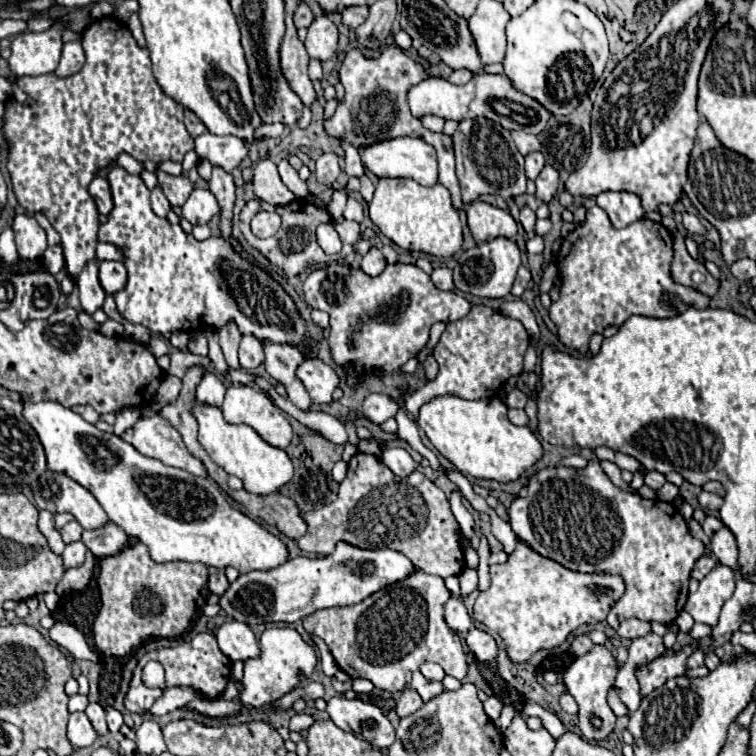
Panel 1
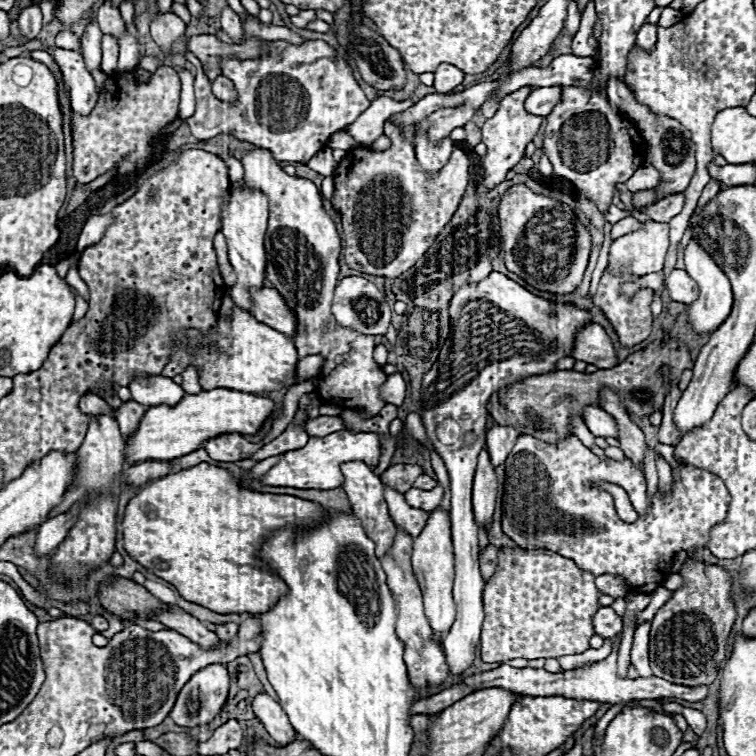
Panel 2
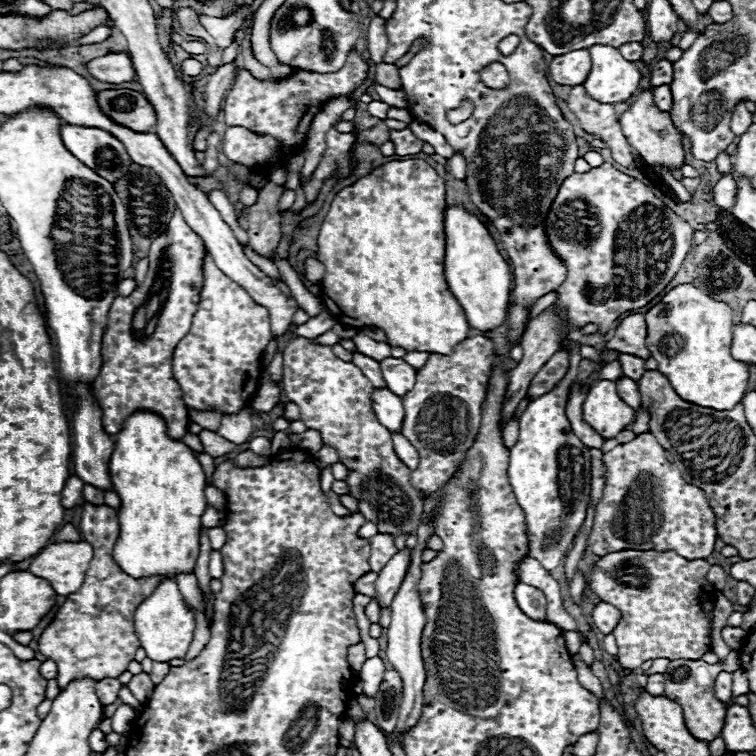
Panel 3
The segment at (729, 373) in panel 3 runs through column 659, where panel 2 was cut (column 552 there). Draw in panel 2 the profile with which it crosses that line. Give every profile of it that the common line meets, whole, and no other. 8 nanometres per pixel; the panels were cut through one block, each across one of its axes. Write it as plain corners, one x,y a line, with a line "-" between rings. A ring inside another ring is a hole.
492,270
488,278
484,278
478,284
464,284
460,286
452,300
448,302
448,312
452,320
458,320
460,310
464,304
472,300
484,300
496,306
500,312
504,312
508,318
524,322
524,328
532,334
520,334
520,350
516,346
512,350
500,350
498,360
494,360
494,366
458,366
458,360
454,356
442,358
424,374
422,380
422,422
428,434
428,440
432,442
434,450
442,456
448,474
450,474
450,486
452,486
452,508
450,508
450,520
452,520
452,540
454,540
454,604
456,604
456,620
444,638
444,650
446,650
446,662
450,666
452,674
462,674
472,660
476,658
476,646
480,642
480,628
484,620
482,612
482,588
484,580
480,576
478,568
478,524
474,520
472,512
472,478
476,470
478,452
482,450
486,442
486,420
488,410
486,402
494,392
500,388
506,388
508,384
522,380
530,374
542,374
556,370
556,362
560,358
566,358
574,344
574,334
580,326
592,322
590,312
574,308
570,304
552,304
548,300
524,290
504,274

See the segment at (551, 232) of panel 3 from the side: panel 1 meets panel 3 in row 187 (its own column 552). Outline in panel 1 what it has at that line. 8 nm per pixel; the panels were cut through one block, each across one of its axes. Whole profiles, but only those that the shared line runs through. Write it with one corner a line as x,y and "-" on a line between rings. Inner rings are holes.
518,542
506,564
490,566
490,588
476,598
472,618
502,636
510,660
526,662
536,650
564,642
580,624
606,620
608,610
624,596
624,590
626,584
620,576
572,572

